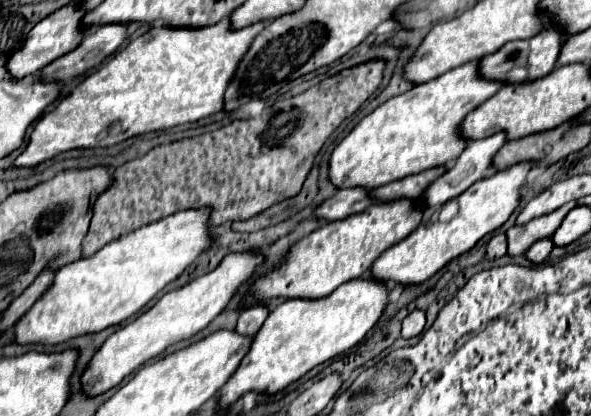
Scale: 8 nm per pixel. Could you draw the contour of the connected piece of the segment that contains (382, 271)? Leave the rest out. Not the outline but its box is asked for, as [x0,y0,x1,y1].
[370,164,532,286]

